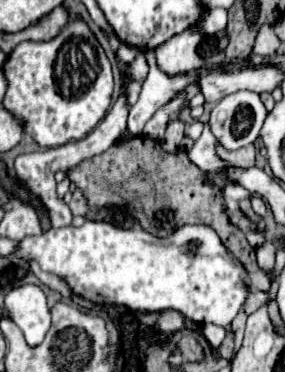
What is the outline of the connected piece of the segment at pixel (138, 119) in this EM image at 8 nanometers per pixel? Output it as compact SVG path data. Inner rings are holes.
M146 51L146 55L148 55L148 63L150 63L150 73L148 73L146 81L142 83L142 91L136 101L136 107L132 105L132 111L128 115L128 131L132 135L140 135L144 125L148 123L148 119L162 105L166 105L174 95L178 95L180 91L184 91L190 85L198 85L202 77L216 71L212 67L200 67L200 69L184 71L182 75L178 73L170 77L170 75L158 71L154 51Z

